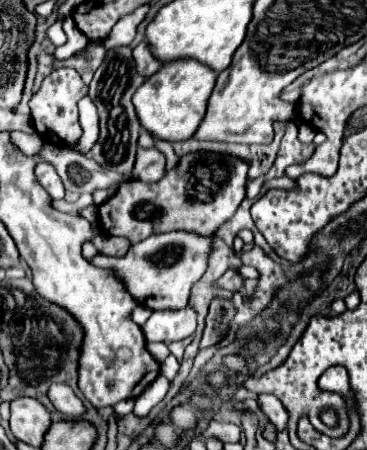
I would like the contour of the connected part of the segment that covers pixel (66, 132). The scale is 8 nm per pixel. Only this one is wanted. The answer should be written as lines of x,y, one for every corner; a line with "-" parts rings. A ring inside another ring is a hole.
58,68
48,78
44,78
40,90
30,100
34,128
44,140
62,146
78,146
82,128
78,124
78,100
88,94
88,86
82,82
80,74
74,68

